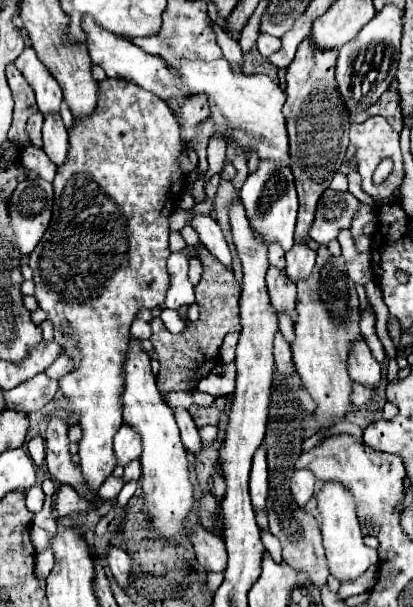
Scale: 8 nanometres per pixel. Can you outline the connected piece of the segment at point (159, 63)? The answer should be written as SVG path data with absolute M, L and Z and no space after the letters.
M84 18L82 26L86 34L88 54L92 62L98 64L106 72L108 78L130 80L166 102L170 100L170 96L174 96L176 102L184 102L188 94L202 94L202 92L208 94L212 118L200 126L200 136L196 142L192 142L192 150L200 158L198 166L206 166L206 146L208 146L210 136L216 132L224 132L228 138L228 146L234 146L238 152L256 150L262 160L276 160L282 164L290 164L288 132L286 132L286 120L282 114L286 94L266 74L254 74L254 76L236 74L230 70L230 64L226 58L220 58L214 62L182 60L180 72L174 72L162 58L146 54L142 48L134 46L130 40L108 34L108 30L104 30L102 26L96 26L92 18Z

